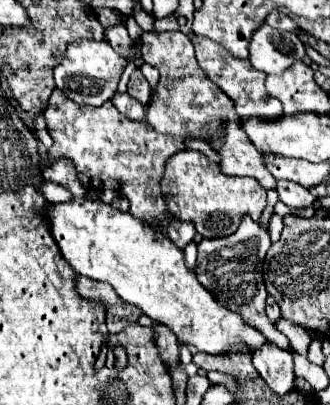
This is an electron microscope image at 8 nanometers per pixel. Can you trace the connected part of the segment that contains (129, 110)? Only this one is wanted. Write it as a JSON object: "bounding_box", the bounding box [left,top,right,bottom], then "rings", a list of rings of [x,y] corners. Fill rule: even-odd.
{"bounding_box":[111,93,145,119],"rings":[[[115,93],[115,97],[111,99],[111,103],[113,103],[123,115],[127,115],[129,119],[141,119],[141,117],[145,115],[145,107],[143,107],[139,101],[135,101],[133,97],[129,97],[127,93]]]}

